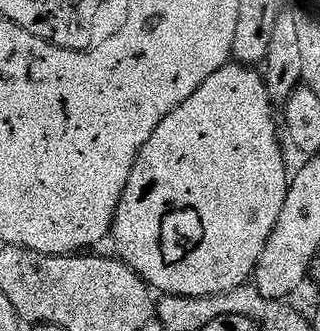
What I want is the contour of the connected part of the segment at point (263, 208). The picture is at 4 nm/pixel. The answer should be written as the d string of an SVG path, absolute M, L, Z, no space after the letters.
M230 61L230 62L228 62L228 63L226 63L226 64L225 64L225 66L224 66L224 67L220 67L220 69L218 69L218 71L216 71L216 72L215 72L215 73L211 73L211 77L207 77L207 81L203 81L203 85L202 85L202 86L201 86L201 87L200 87L200 88L199 88L199 89L195 89L195 93L191 93L191 97L187 97L187 101L183 101L183 105L179 105L179 109L175 109L175 113L167 113L167 117L163 117L163 121L162 121L162 122L161 122L161 124L160 124L160 125L159 125L159 129L155 129L155 133L151 133L151 141L147 141L147 145L143 145L143 149L142 149L142 150L141 150L141 152L140 152L140 153L139 153L139 157L138 157L138 158L137 158L137 160L136 160L136 161L135 161L135 169L131 169L131 177L127 177L127 189L123 189L123 197L122 197L122 198L121 198L121 200L120 200L120 201L119 201L119 209L118 209L118 210L117 210L117 212L116 212L116 213L115 213L115 217L114 217L114 218L113 218L113 229L112 229L112 232L111 232L111 244L112 244L112 243L113 243L113 247L114 247L114 249L115 249L115 250L117 250L117 251L114 251L114 252L115 252L115 255L116 255L116 258L118 258L118 259L120 259L120 260L121 260L121 262L123 262L123 263L125 263L125 264L127 264L127 266L128 266L128 267L129 267L129 268L131 268L131 270L133 270L133 271L134 271L134 273L135 273L135 274L136 274L136 275L139 275L139 276L140 276L140 277L141 277L141 280L142 280L142 281L143 281L143 282L145 282L145 283L147 283L147 284L149 284L149 286L150 286L150 288L152 288L152 290L153 290L153 291L154 291L154 292L157 292L157 291L161 291L161 292L160 292L160 294L161 294L161 295L162 295L162 296L167 296L167 295L178 295L178 296L179 296L179 297L191 297L191 298L192 298L192 299L212 299L212 298L213 298L213 296L214 296L214 295L226 295L226 294L227 294L227 293L231 293L231 292L232 292L232 291L234 291L234 290L235 290L235 289L239 289L239 288L240 288L240 287L243 287L243 286L246 286L246 284L248 284L248 283L249 283L249 282L250 282L250 280L252 280L252 278L253 278L253 270L255 270L255 268L257 268L257 266L258 266L258 265L259 265L259 257L260 257L260 256L261 256L261 255L262 255L262 254L263 254L263 245L267 245L267 237L271 237L271 229L275 229L275 221L279 221L279 212L280 212L280 211L282 211L282 210L283 210L283 201L287 201L287 191L288 191L288 189L289 189L289 183L290 183L290 180L291 180L291 171L290 171L290 168L289 168L289 167L287 167L287 168L285 168L285 161L286 161L286 162L287 162L287 155L286 155L286 152L285 152L285 151L284 151L284 153L283 153L283 152L281 152L281 143L280 143L280 141L279 141L279 140L277 140L277 125L278 125L278 129L279 129L279 123L278 123L278 120L277 120L277 123L276 123L276 121L275 121L275 120L273 120L273 110L275 110L275 104L274 104L274 103L273 103L273 102L272 102L272 100L270 100L270 99L269 99L269 95L268 95L268 91L267 91L267 89L266 89L266 88L265 88L265 85L264 85L264 81L263 81L263 79L262 79L262 72L261 72L261 71L260 71L260 70L257 70L257 69L254 69L254 68L253 68L253 67L252 67L252 66L249 66L249 65L242 65L242 64L240 64L240 63L238 63L238 62L236 62L236 61Z

